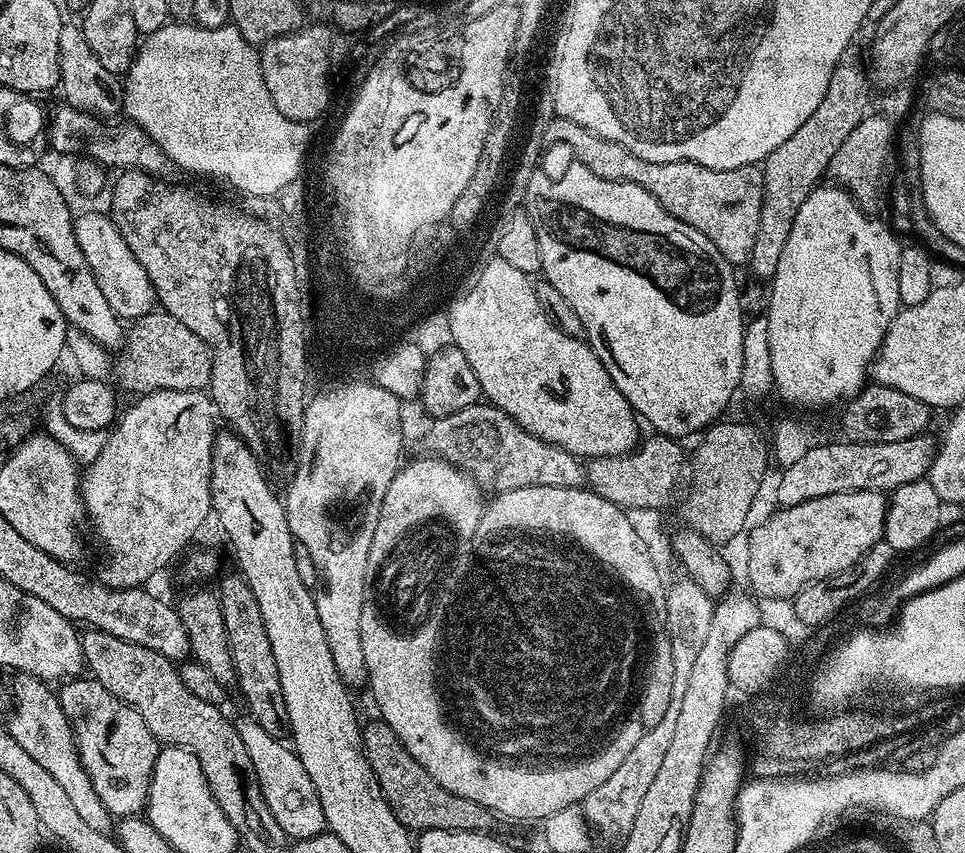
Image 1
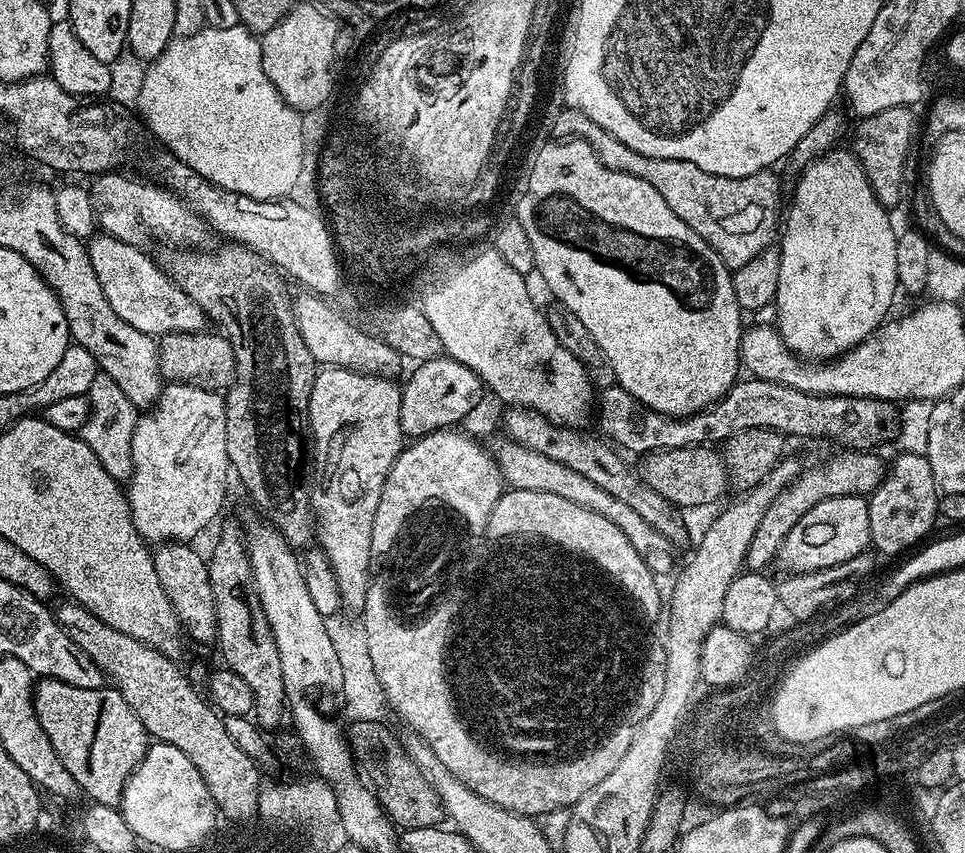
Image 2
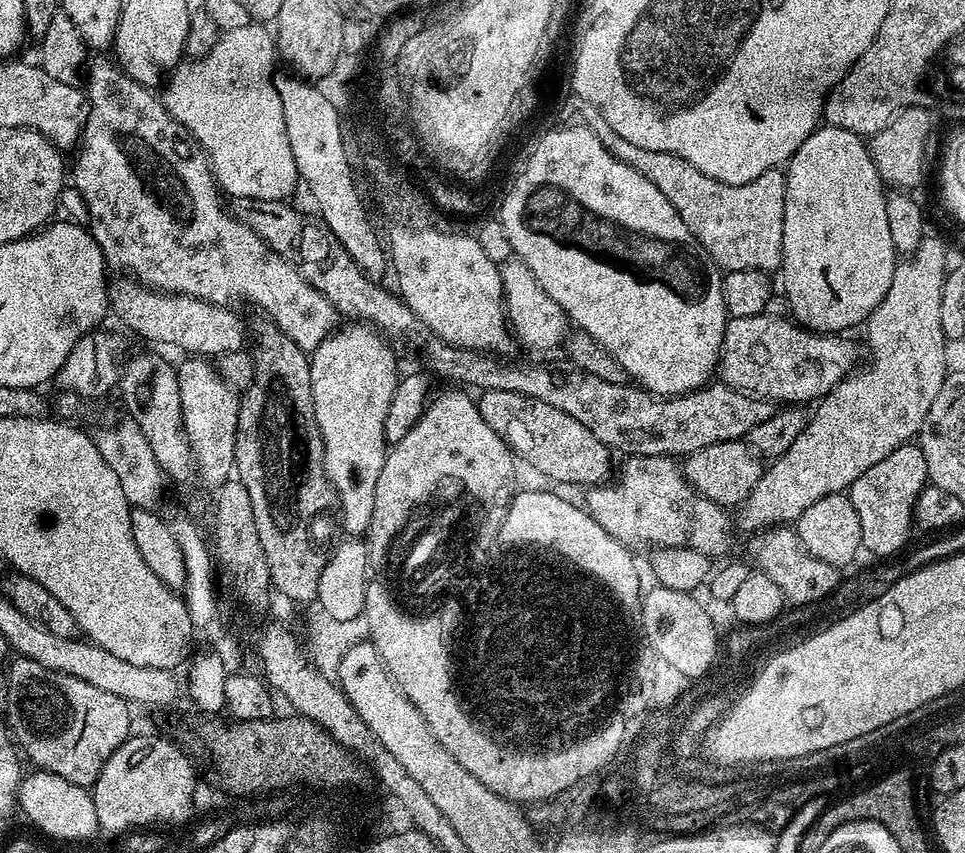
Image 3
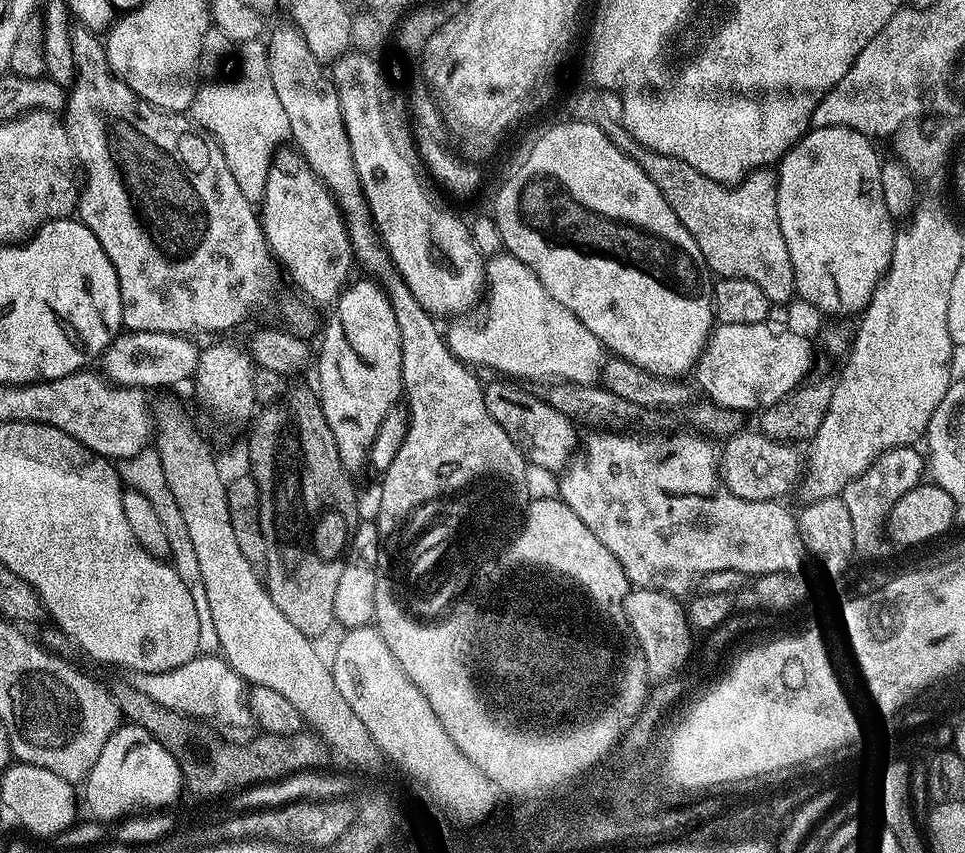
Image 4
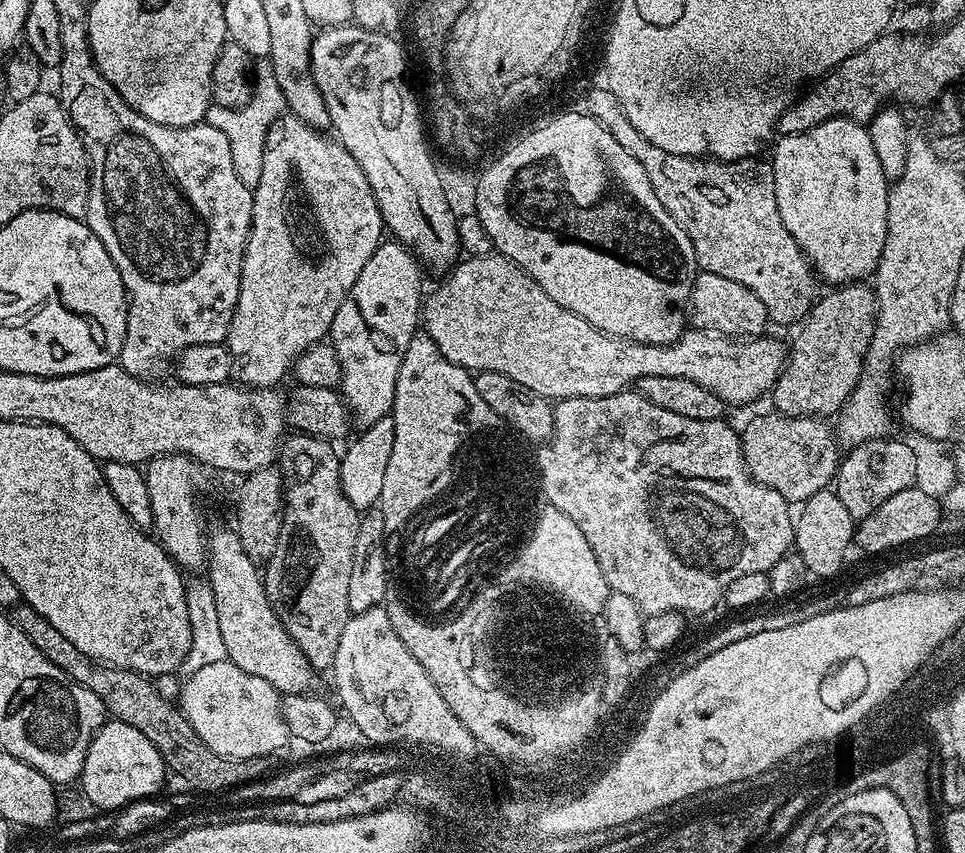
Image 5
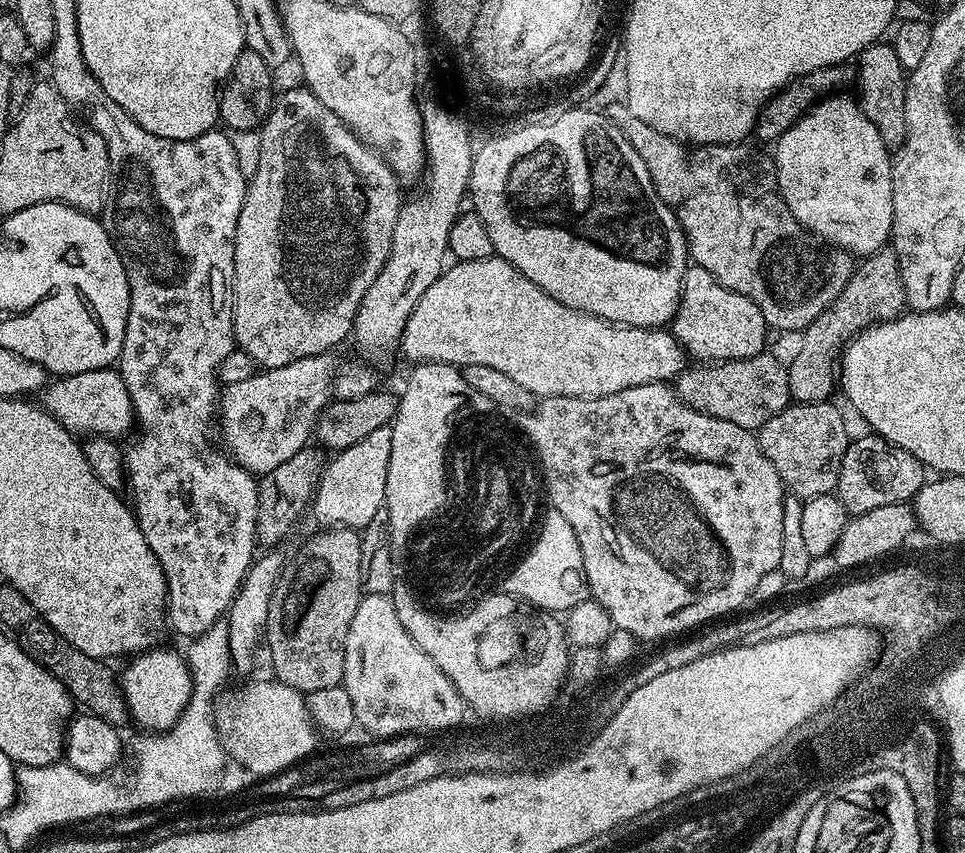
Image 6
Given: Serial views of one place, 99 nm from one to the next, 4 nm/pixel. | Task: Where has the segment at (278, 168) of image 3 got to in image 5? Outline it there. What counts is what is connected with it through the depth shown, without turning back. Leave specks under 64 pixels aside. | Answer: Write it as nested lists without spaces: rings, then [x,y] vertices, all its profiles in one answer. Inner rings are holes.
[[[260,62],[254,68],[252,97],[241,108],[222,108],[213,106],[208,109],[206,122],[222,134],[230,142],[230,158],[234,158],[234,170],[242,182],[242,186],[255,190],[262,178],[262,154],[266,146],[266,134],[278,117],[285,115],[286,105],[282,86],[278,86],[278,78],[274,78],[271,63]]]

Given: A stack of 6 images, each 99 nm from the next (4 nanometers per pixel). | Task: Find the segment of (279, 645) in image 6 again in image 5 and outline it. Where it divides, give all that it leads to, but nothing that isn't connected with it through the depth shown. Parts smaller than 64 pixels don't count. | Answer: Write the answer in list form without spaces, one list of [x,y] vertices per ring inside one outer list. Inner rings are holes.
[[[297,431],[295,434],[285,435],[278,453],[278,467],[284,478],[284,507],[280,518],[280,533],[278,534],[278,546],[274,554],[266,562],[263,569],[264,592],[268,596],[272,608],[278,614],[280,621],[284,624],[284,629],[290,634],[290,638],[302,650],[302,654],[308,659],[308,663],[313,669],[324,670],[331,669],[332,659],[336,656],[338,650],[338,638],[342,638],[342,630],[346,630],[346,622],[350,615],[348,607],[350,606],[350,574],[354,570],[354,550],[358,546],[358,534],[360,533],[361,513],[350,502],[350,498],[344,496],[342,490],[342,478],[340,477],[340,458],[341,453],[335,452],[333,445],[329,441],[321,440],[319,436],[310,436],[306,432]]]

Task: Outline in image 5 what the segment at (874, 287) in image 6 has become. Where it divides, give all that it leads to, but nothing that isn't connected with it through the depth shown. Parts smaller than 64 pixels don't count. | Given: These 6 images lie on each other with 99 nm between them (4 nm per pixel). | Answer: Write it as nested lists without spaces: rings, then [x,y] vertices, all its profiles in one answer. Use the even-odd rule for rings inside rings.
[[[857,282],[854,284],[846,284],[843,286],[835,287],[833,290],[828,290],[828,293],[821,295],[813,304],[812,309],[808,311],[806,319],[803,321],[800,333],[796,336],[796,341],[793,342],[792,348],[790,344],[790,351],[786,356],[786,363],[783,365],[780,377],[776,380],[776,386],[770,393],[770,401],[777,413],[782,416],[815,416],[817,418],[828,418],[828,415],[839,413],[841,405],[848,400],[848,396],[856,388],[856,383],[862,375],[864,369],[864,355],[868,352],[868,346],[872,341],[874,334],[874,326],[876,325],[876,294],[871,287],[867,288],[867,283]]]

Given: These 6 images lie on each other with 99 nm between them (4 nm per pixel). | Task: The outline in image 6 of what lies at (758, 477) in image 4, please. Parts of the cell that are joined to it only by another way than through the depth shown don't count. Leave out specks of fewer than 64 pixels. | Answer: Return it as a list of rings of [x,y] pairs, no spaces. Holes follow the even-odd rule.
[[[832,402],[818,404],[789,403],[774,418],[770,418],[758,429],[762,454],[770,458],[774,470],[791,495],[809,500],[815,496],[826,496],[836,491],[842,458],[850,443],[848,424]]]

